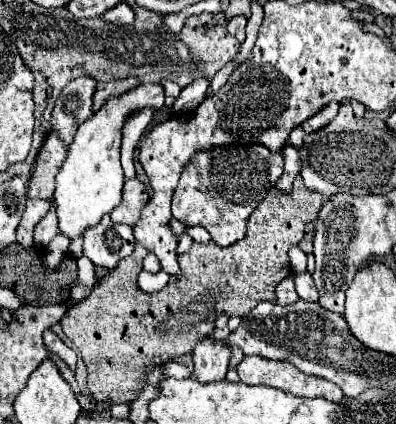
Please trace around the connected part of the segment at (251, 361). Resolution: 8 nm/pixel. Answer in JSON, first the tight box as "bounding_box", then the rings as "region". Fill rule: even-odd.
{"bounding_box":[237,355,343,403],"region":[[[251,355],[237,365],[237,373],[245,385],[277,387],[291,395],[323,397],[333,403],[339,403],[343,399],[343,393],[335,383],[321,377],[303,375],[287,361],[271,361],[261,355]]]}

